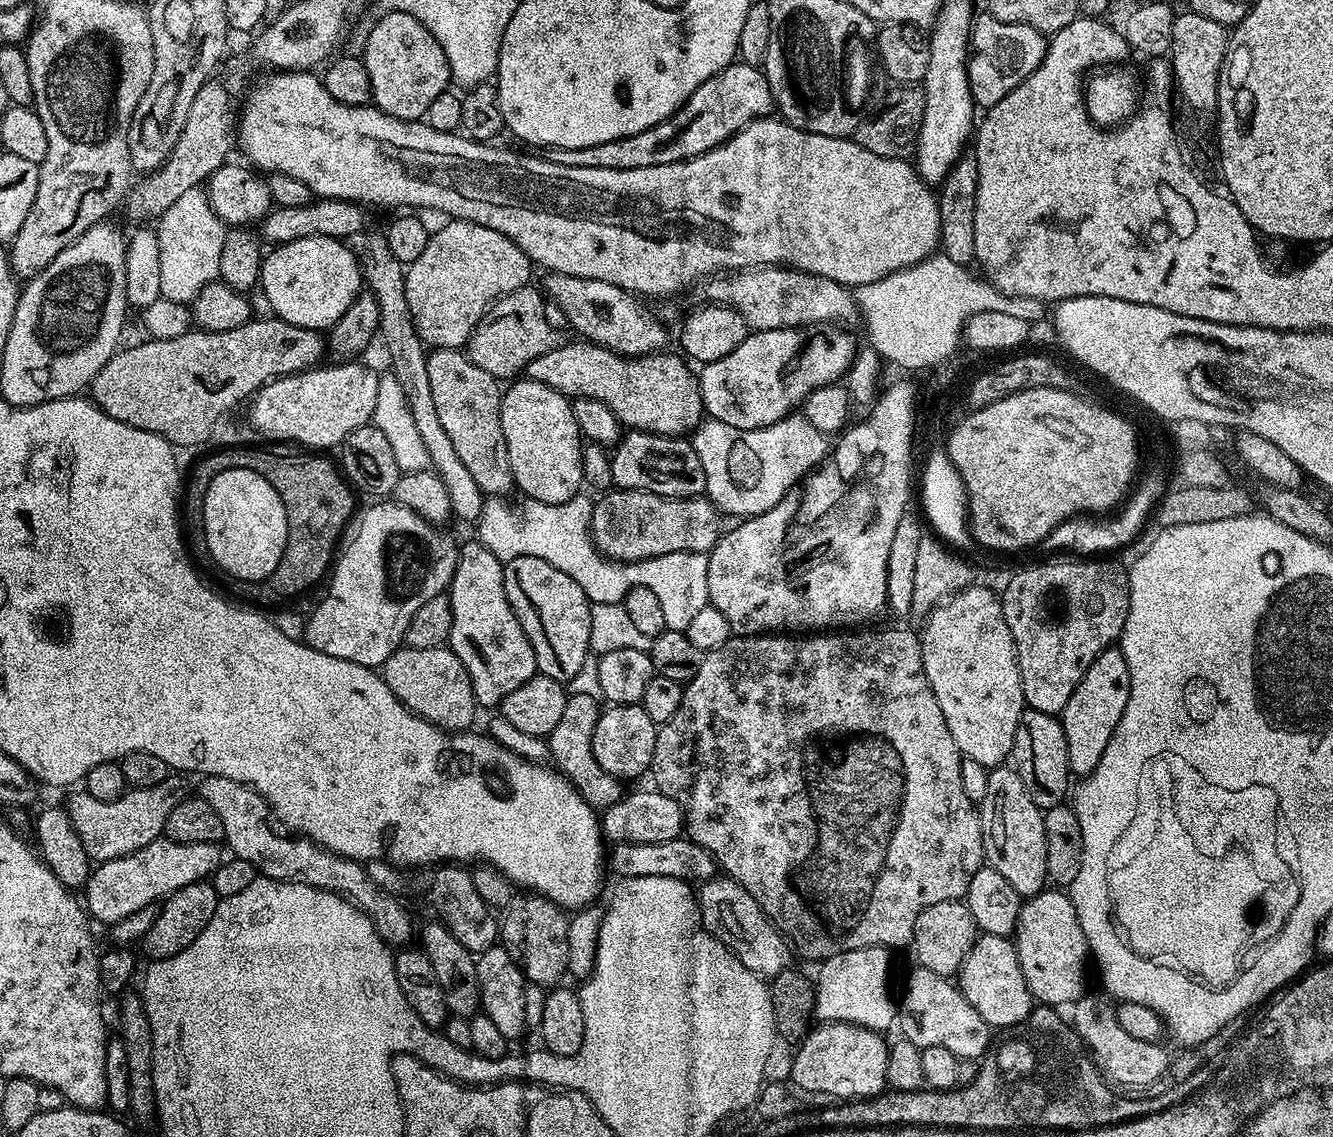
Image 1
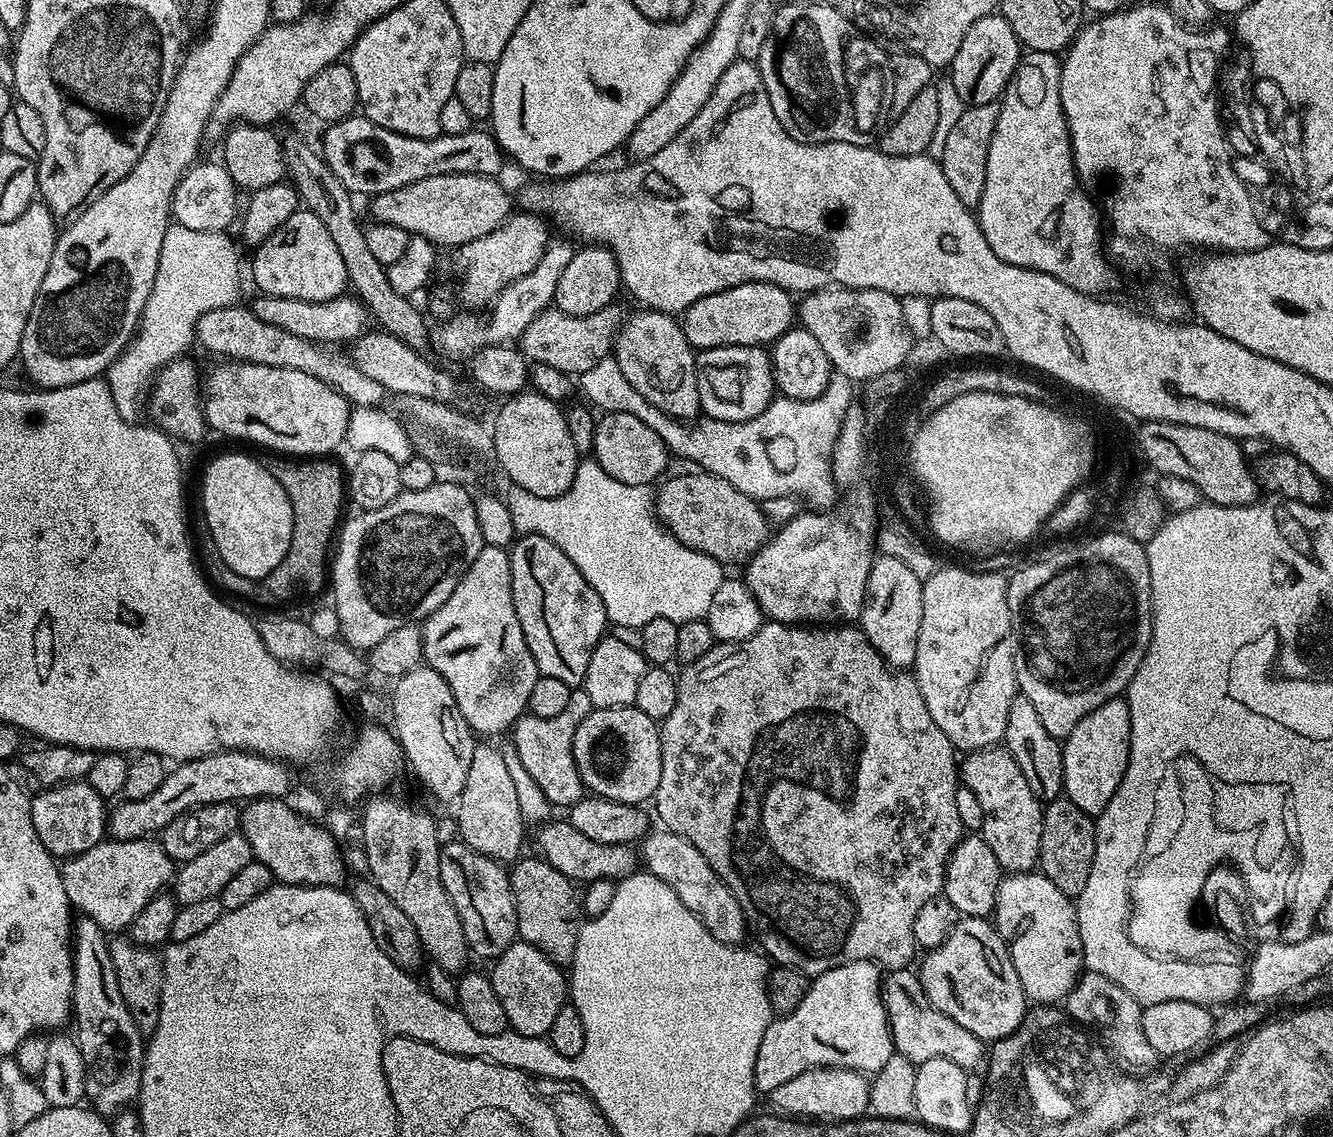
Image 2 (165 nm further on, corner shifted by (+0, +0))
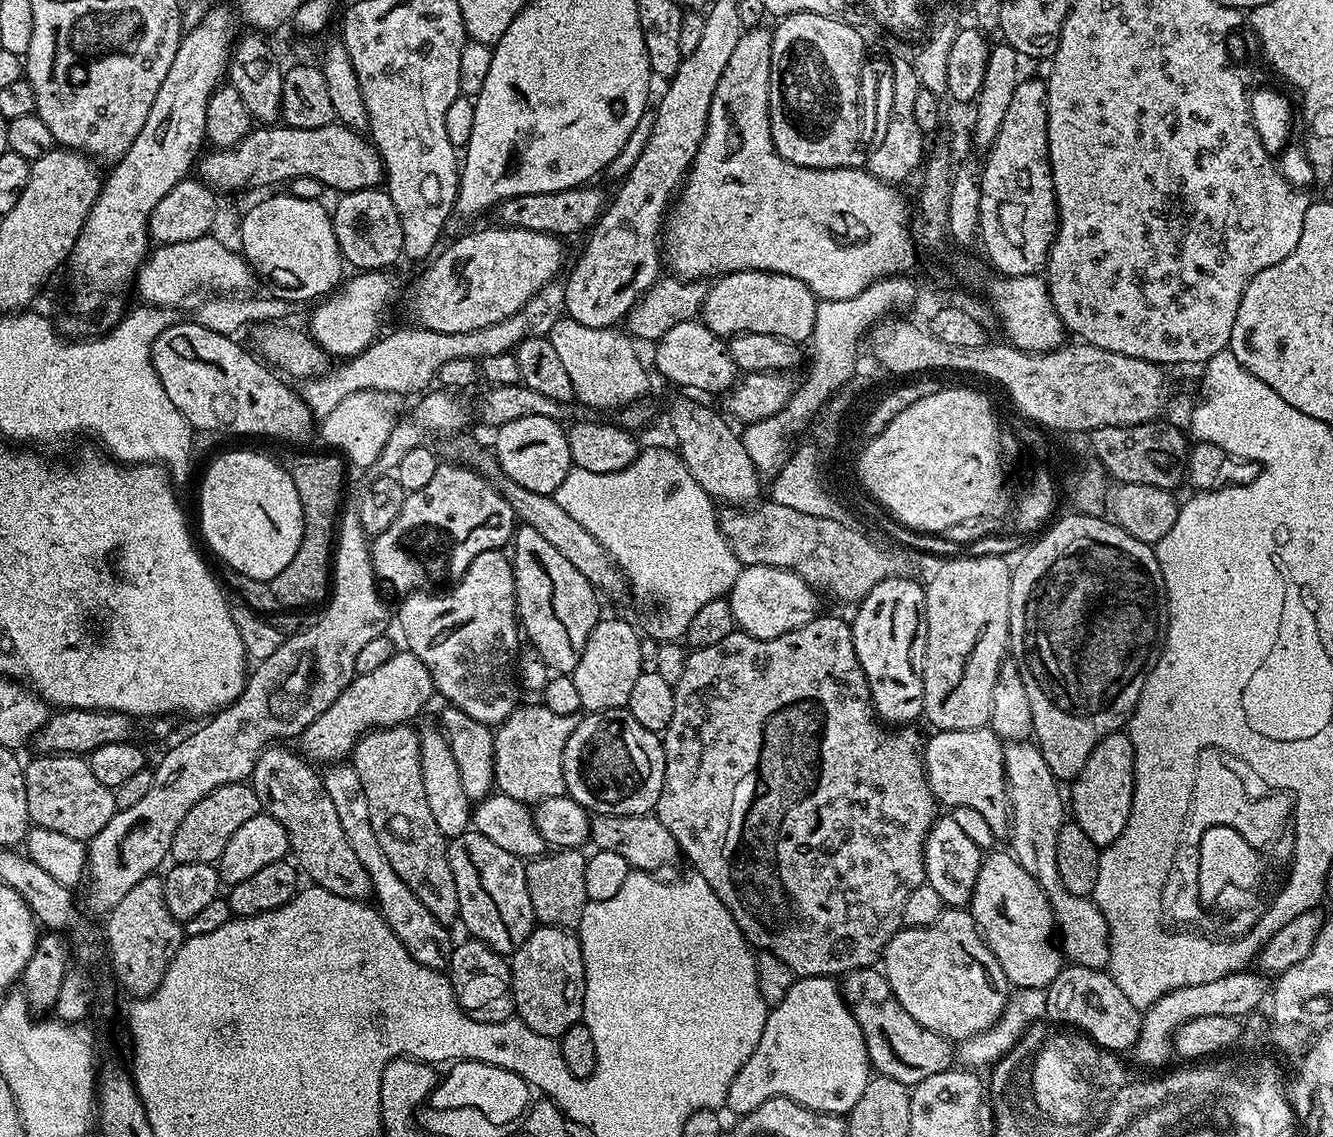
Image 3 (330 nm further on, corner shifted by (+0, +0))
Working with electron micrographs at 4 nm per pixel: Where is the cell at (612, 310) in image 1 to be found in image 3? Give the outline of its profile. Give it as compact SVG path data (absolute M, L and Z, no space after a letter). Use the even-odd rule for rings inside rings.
M680 394L669 406L668 424L672 427L673 438L680 443L678 453L684 460L686 469L690 470L695 481L713 501L723 502L728 506L751 505L755 501L752 499L760 492L762 476L750 462L743 439L719 411L716 413L714 409L707 408L696 400L687 400L684 396L687 395Z

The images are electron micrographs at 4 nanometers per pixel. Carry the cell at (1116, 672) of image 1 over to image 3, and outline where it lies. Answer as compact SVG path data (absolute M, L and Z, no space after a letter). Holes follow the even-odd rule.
M1121 730L1102 738L1098 746L1086 758L1086 766L1071 781L1070 816L1077 826L1103 850L1112 844L1126 830L1130 810L1134 802L1134 746L1127 731Z

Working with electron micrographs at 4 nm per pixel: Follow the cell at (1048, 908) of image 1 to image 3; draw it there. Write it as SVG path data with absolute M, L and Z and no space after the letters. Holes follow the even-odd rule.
M989 851L981 859L970 911L994 958L998 958L1009 985L1044 990L1054 982L1062 967L1062 952L1054 935L1056 920L1052 917L1052 907L1042 886L1022 870L1011 851L1000 851Z

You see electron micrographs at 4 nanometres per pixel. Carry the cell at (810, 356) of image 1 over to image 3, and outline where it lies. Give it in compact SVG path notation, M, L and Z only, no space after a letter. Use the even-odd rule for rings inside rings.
M699 319L690 322L678 322L674 330L666 330L660 340L655 341L656 368L680 390L697 388L700 392L723 393L732 387L738 376L738 369L732 355L728 352L727 343L715 336Z

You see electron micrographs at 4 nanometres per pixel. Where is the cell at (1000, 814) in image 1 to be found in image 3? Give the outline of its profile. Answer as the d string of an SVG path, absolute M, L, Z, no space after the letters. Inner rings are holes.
M991 727L966 731L931 733L925 741L924 772L937 803L946 808L972 806L981 812L997 838L1007 835L1010 828L1007 778L1005 776L1005 745Z

